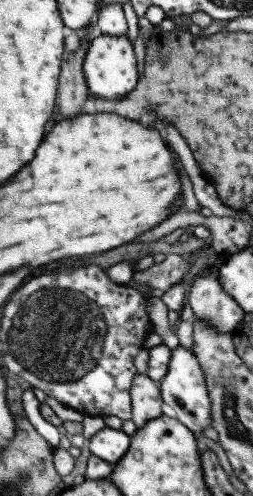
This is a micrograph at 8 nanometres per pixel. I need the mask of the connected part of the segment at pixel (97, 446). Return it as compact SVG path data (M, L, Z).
M103 428L96 431L88 440L88 451L112 465L117 462L128 449L129 435L121 430Z

